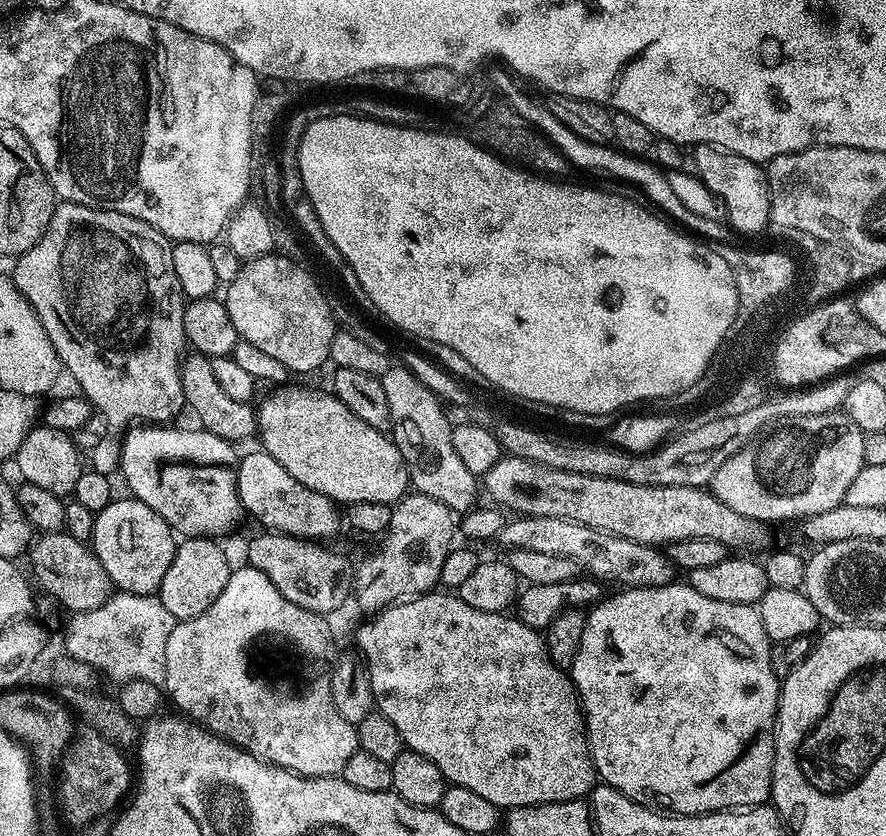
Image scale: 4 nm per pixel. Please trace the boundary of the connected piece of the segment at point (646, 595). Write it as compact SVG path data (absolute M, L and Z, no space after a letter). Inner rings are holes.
M673 582L657 588L624 588L616 590L613 596L607 596L585 615L582 642L570 669L572 684L580 695L580 706L584 710L588 752L592 755L597 777L634 802L678 816L702 816L705 812L743 810L749 806L763 805L772 795L776 704L780 700L781 681L772 673L770 654L773 641L768 639L759 611L751 604L706 598L706 594L698 594L698 590L686 582Z

